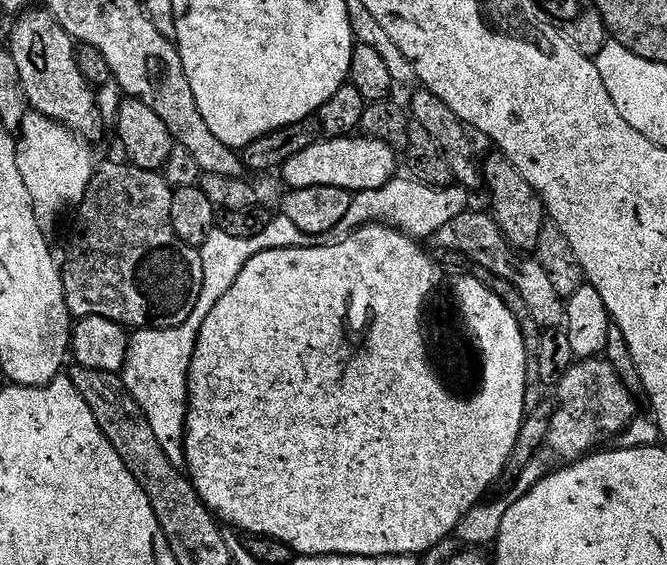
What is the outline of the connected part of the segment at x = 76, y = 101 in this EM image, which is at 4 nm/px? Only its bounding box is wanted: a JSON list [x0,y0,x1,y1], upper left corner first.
[10,11,105,141]

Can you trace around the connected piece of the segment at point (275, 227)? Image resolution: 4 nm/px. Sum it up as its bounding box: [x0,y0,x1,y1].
[122,214,314,466]

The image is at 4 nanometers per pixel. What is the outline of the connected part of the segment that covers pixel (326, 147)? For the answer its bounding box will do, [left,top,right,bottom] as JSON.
[282,134,396,194]

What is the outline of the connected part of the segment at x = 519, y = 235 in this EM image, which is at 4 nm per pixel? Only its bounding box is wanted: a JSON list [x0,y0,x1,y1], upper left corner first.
[482,150,546,254]

